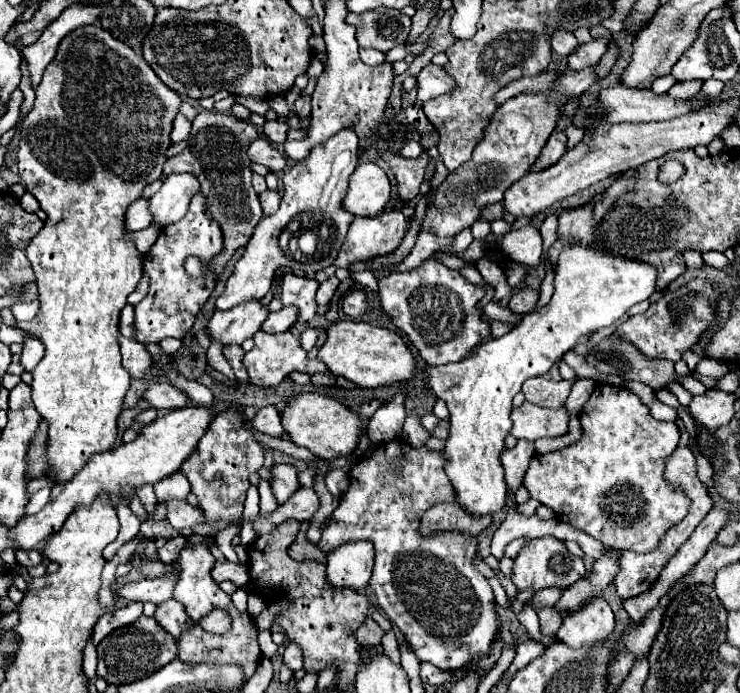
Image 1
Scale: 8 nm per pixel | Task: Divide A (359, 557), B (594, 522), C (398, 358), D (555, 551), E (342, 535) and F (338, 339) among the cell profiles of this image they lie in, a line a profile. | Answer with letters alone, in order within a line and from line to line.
A
B
C F
D
E

